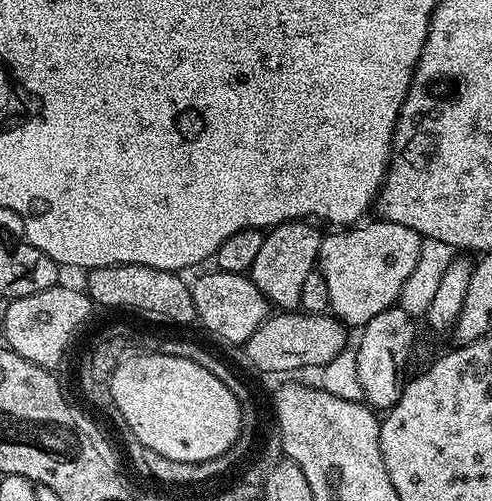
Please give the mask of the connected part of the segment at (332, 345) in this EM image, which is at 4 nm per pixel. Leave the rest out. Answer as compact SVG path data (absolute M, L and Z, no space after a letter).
M280 311L275 315L269 315L250 335L250 339L245 341L242 346L242 352L248 356L248 361L260 373L292 373L295 369L308 369L311 365L323 367L334 359L343 349L349 348L348 341L349 330L343 321L337 321L335 317L328 313L305 313L303 311Z

